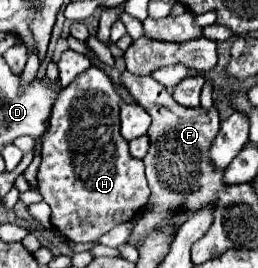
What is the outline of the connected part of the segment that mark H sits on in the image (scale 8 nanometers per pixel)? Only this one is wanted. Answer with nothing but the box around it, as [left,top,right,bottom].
[40,66,150,242]

